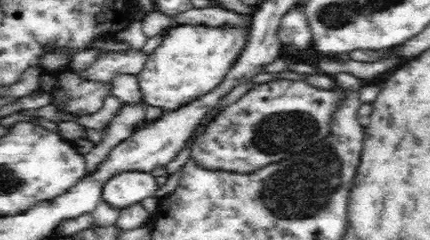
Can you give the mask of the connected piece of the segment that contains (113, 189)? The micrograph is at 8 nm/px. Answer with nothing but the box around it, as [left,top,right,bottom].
[101,171,160,210]

